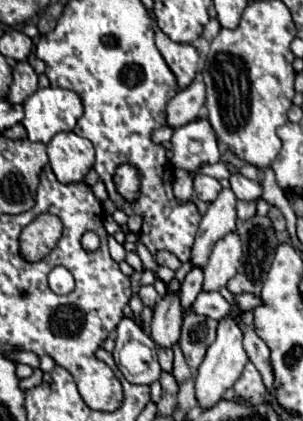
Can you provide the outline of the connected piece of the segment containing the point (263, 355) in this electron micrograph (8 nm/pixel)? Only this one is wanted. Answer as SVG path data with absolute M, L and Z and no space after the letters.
M238 319L238 325L240 325L242 333L244 333L244 349L246 349L248 357L250 357L250 361L252 361L252 363L256 365L256 369L260 371L260 375L262 375L262 379L264 379L264 385L268 387L270 395L274 397L272 367L270 367L270 363L268 363L270 351L268 351L268 347L266 347L266 343L254 333L254 327L252 327L252 325L246 325L242 319Z

